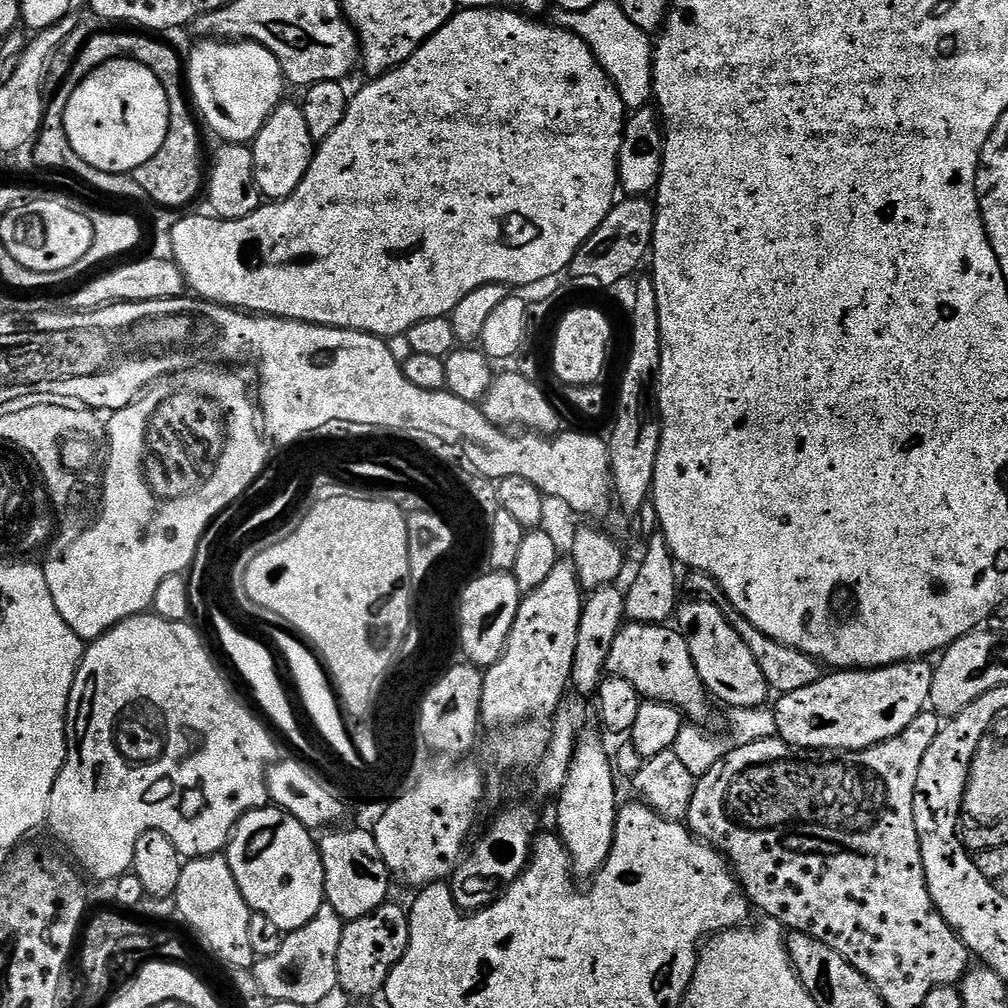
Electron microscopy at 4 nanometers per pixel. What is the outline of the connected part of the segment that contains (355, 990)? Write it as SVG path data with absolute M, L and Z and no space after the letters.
M393 902L378 906L370 914L345 923L342 942L338 946L339 991L348 996L377 996L384 991L384 983L394 966L406 954L408 945L407 911Z

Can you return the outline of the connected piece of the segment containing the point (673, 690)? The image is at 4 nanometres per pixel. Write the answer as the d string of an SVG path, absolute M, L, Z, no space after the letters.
M625 623L618 638L614 638L614 646L610 646L607 671L626 678L644 700L673 704L697 726L708 726L712 720L713 701L694 666L694 658L690 658L688 637L675 627Z

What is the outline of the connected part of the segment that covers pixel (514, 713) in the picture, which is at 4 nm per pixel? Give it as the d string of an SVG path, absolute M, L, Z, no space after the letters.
M561 558L554 570L538 586L538 590L527 593L521 599L518 618L508 635L504 652L484 672L480 715L485 721L493 720L500 726L516 726L528 722L531 716L551 717L565 699L564 691L569 691L574 666L574 650L578 646L578 622L582 618L585 597L582 595L580 579L571 559Z

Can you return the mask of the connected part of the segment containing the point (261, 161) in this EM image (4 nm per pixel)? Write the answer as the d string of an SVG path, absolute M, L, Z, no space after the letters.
M281 102L266 118L262 130L258 130L256 139L251 141L252 161L254 162L254 178L256 188L265 201L284 200L294 190L298 190L298 182L306 178L306 170L312 161L314 142L310 138L310 130L306 127L303 107L299 103Z

